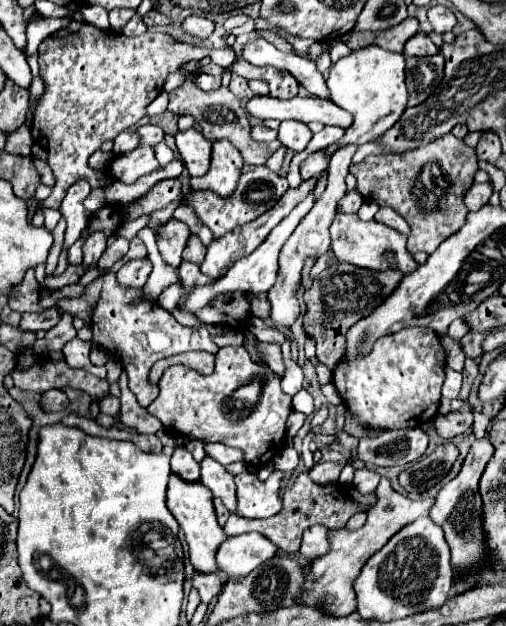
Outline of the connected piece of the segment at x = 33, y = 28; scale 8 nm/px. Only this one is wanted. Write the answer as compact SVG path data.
M48 17L48 19L32 21L28 25L28 31L26 31L26 35L28 35L26 57L34 55L36 49L38 49L38 45L42 43L42 39L46 39L48 35L52 35L52 31L58 31L58 29L66 27L66 23L72 23L72 19L70 17L64 17L64 19L52 19L52 17Z

